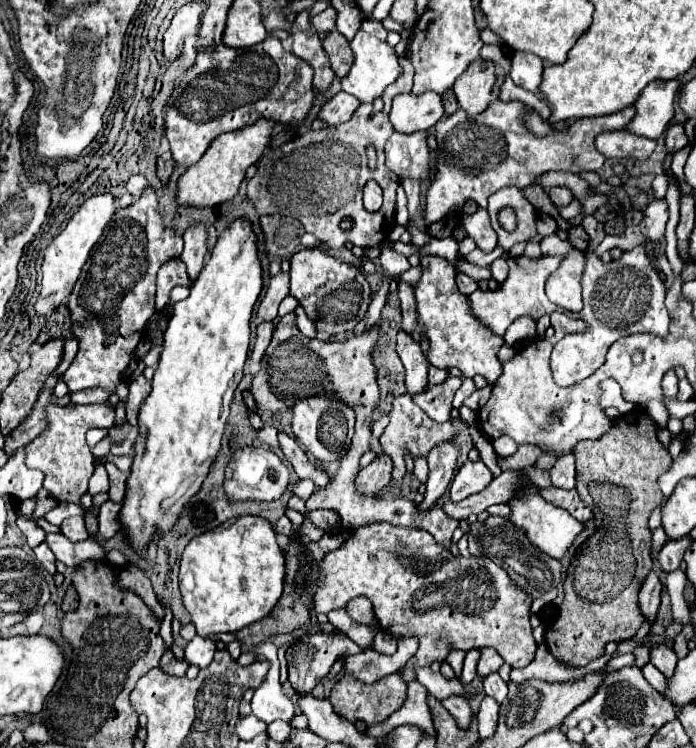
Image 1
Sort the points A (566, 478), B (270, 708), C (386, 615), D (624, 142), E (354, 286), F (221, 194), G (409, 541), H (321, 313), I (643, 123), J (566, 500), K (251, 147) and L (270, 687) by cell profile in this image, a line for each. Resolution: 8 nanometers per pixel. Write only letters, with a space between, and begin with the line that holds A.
A
B L
C G
D
E H
F K
I
J

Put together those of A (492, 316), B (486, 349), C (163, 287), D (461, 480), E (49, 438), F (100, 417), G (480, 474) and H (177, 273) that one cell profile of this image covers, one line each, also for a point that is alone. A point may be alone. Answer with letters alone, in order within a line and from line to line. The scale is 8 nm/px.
A
B
C H
D G
E F

